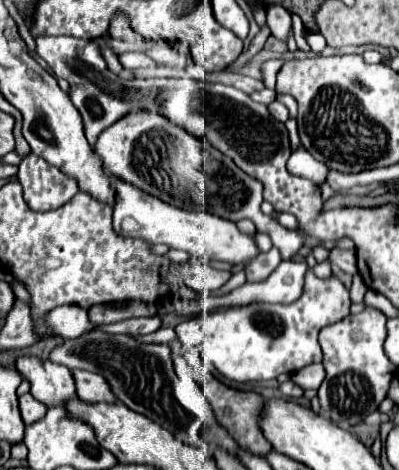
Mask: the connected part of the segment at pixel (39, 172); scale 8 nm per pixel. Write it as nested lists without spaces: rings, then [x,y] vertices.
[[[29,154],[19,164],[17,180],[23,186],[23,198],[31,210],[47,212],[69,202],[77,192],[77,180],[47,164],[41,156]]]

